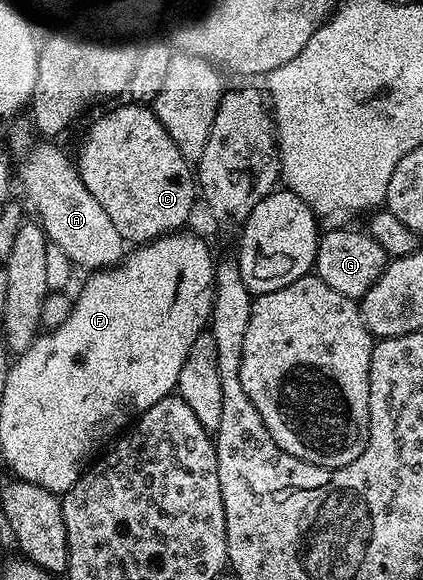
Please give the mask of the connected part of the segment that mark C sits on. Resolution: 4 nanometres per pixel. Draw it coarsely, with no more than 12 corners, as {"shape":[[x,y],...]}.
{"shape":[[114,108],[80,180],[125,244],[189,226],[198,179],[153,108]]}

